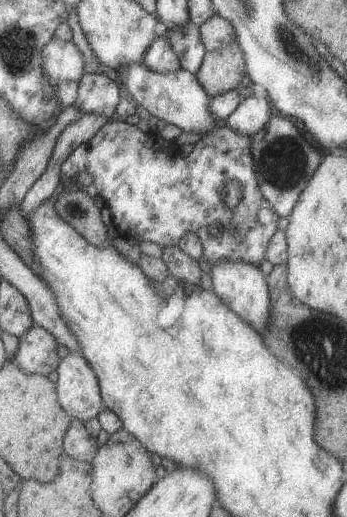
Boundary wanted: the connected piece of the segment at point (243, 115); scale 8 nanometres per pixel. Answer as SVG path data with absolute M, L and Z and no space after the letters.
M250 96L225 119L226 127L251 138L270 119L270 103L266 98Z

